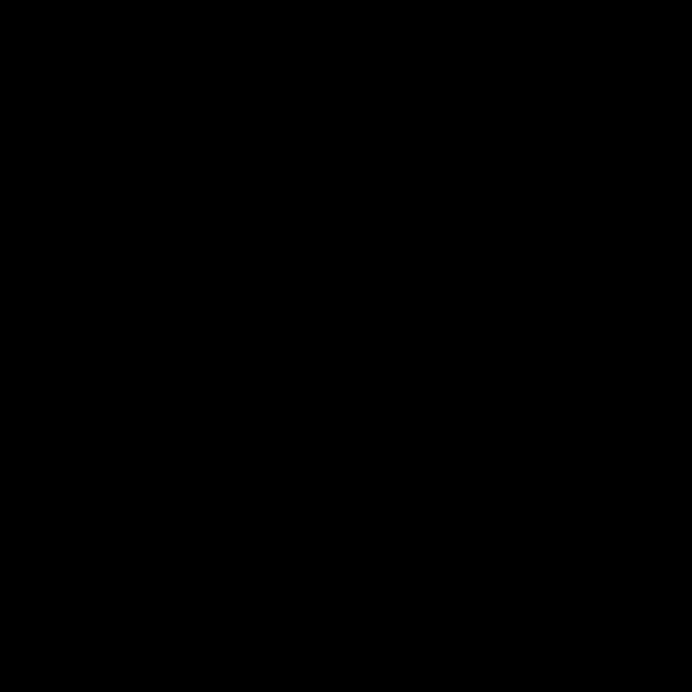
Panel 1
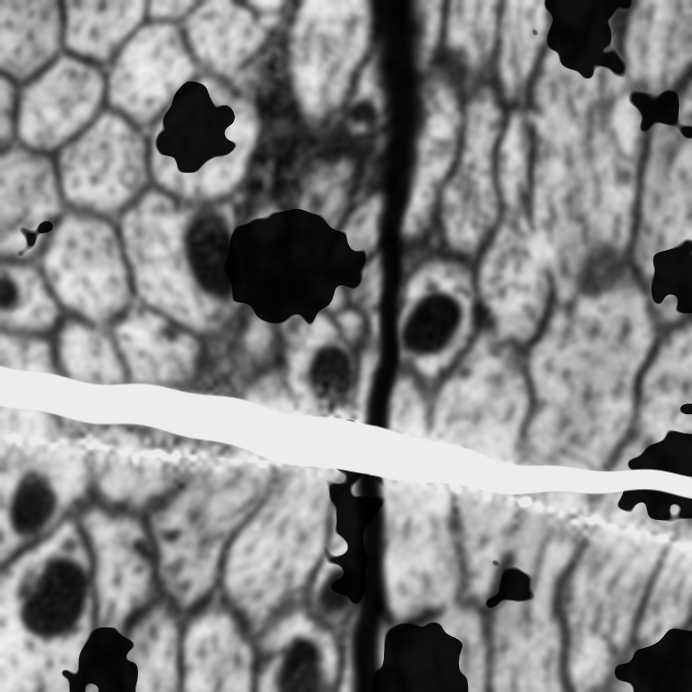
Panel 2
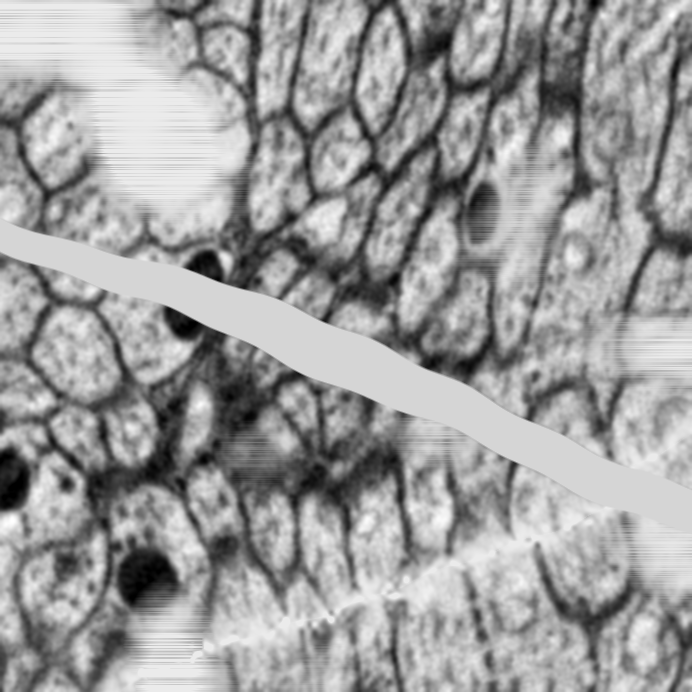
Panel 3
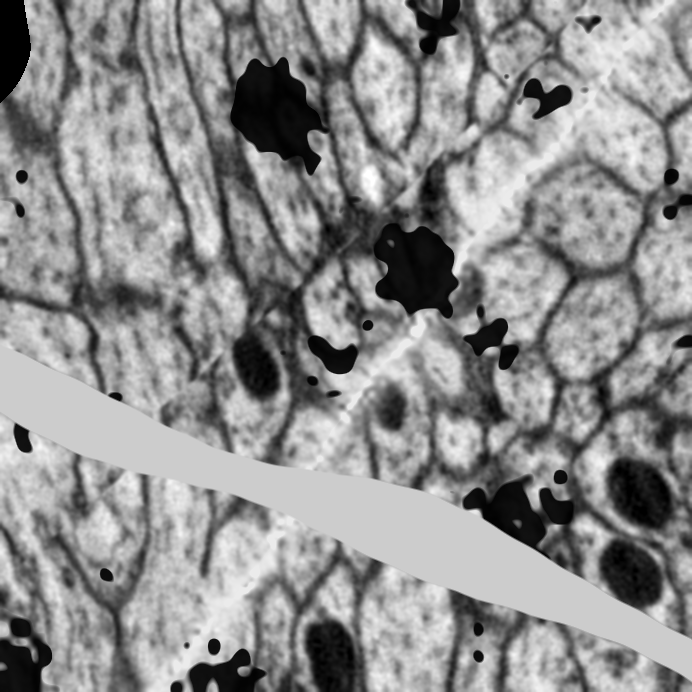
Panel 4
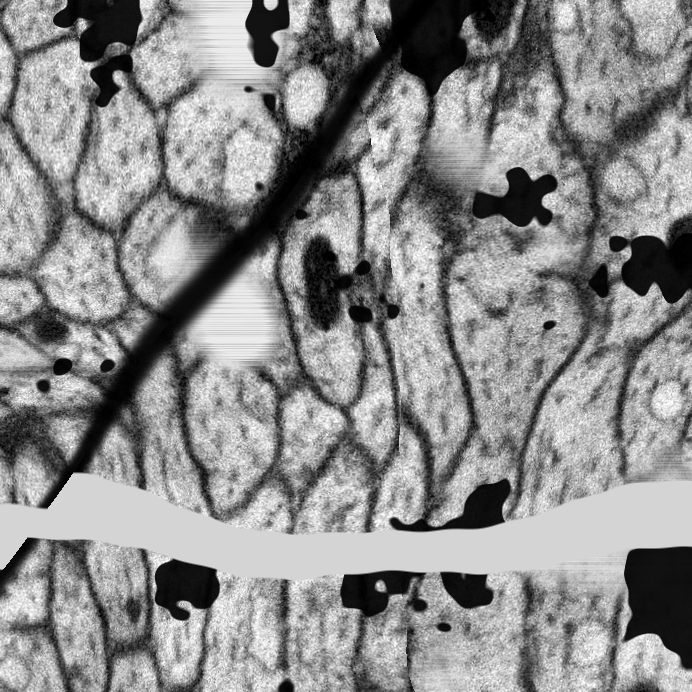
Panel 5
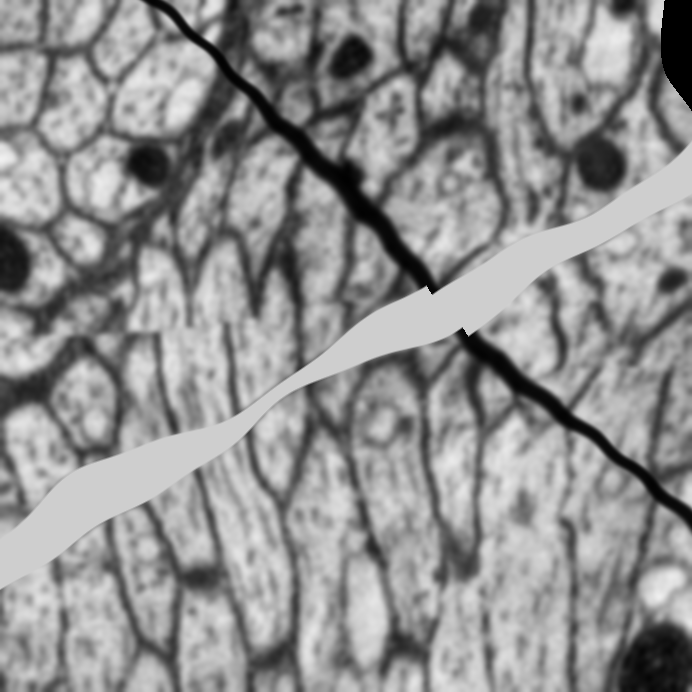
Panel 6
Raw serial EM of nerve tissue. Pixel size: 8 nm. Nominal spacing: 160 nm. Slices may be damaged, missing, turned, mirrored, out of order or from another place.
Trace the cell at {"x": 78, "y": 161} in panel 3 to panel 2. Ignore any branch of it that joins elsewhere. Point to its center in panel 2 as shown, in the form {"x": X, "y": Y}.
{"x": 56, "y": 108}

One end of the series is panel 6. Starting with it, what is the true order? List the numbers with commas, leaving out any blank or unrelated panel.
6, 5, 2, 4, 3

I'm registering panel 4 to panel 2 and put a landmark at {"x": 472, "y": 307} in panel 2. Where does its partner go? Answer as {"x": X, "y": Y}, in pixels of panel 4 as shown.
{"x": 248, "y": 297}

